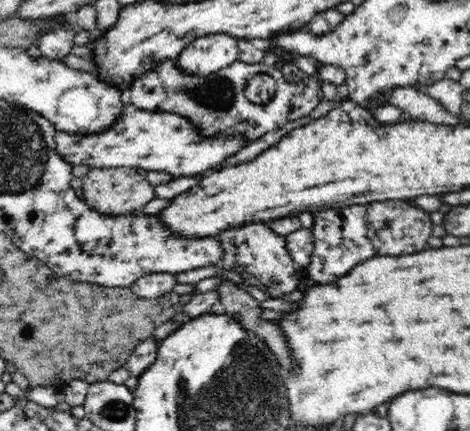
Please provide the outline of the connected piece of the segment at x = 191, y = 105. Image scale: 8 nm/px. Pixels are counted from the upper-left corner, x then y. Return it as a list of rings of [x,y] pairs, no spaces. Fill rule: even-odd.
[[[168,58],[154,64],[152,70],[136,76],[125,87],[126,99],[140,110],[152,112],[171,112],[184,116],[204,136],[216,134],[243,134],[245,140],[256,140],[266,132],[278,130],[288,122],[308,116],[322,102],[321,82],[314,77],[306,77],[302,82],[288,82],[276,67],[264,62],[246,65],[240,60],[230,66],[220,68],[212,74],[200,76],[188,74],[177,67],[176,58]],[[256,74],[269,74],[276,81],[276,94],[266,104],[252,104],[242,89],[243,79]]]

